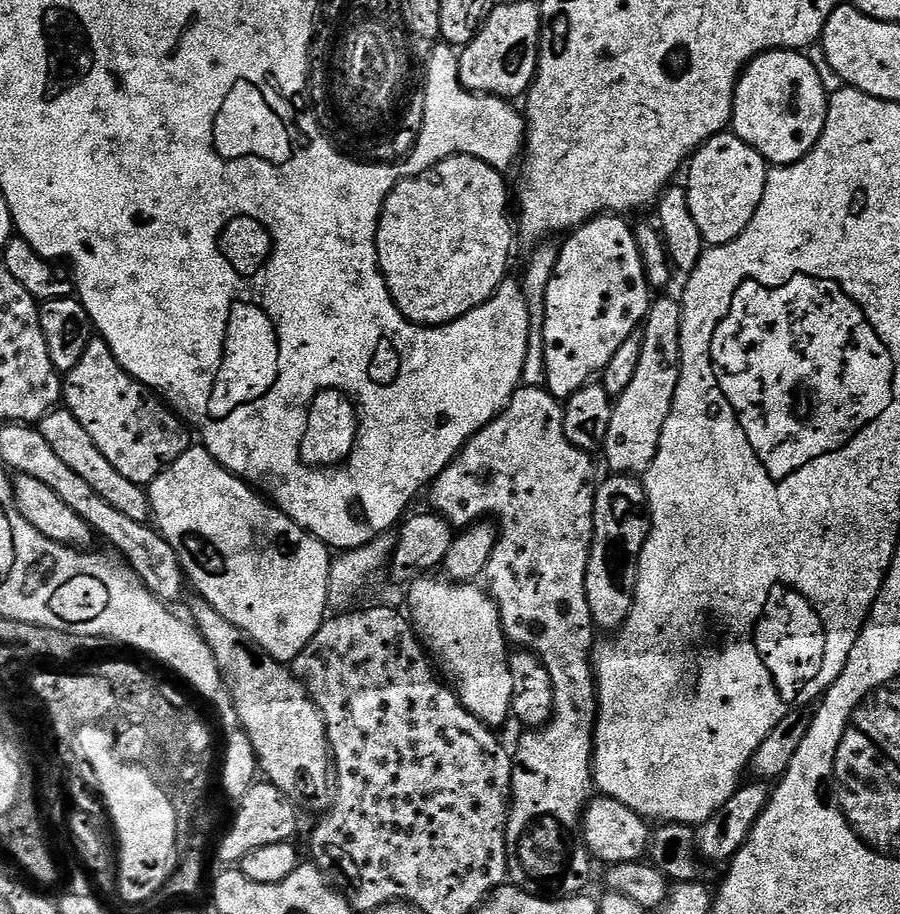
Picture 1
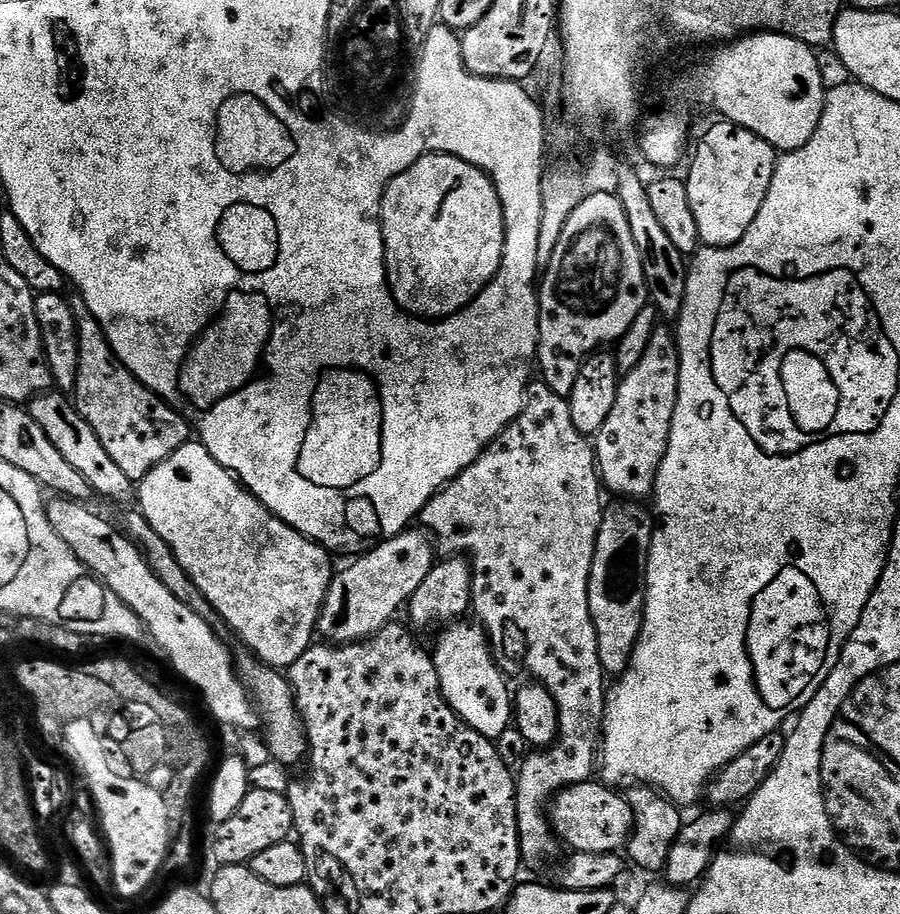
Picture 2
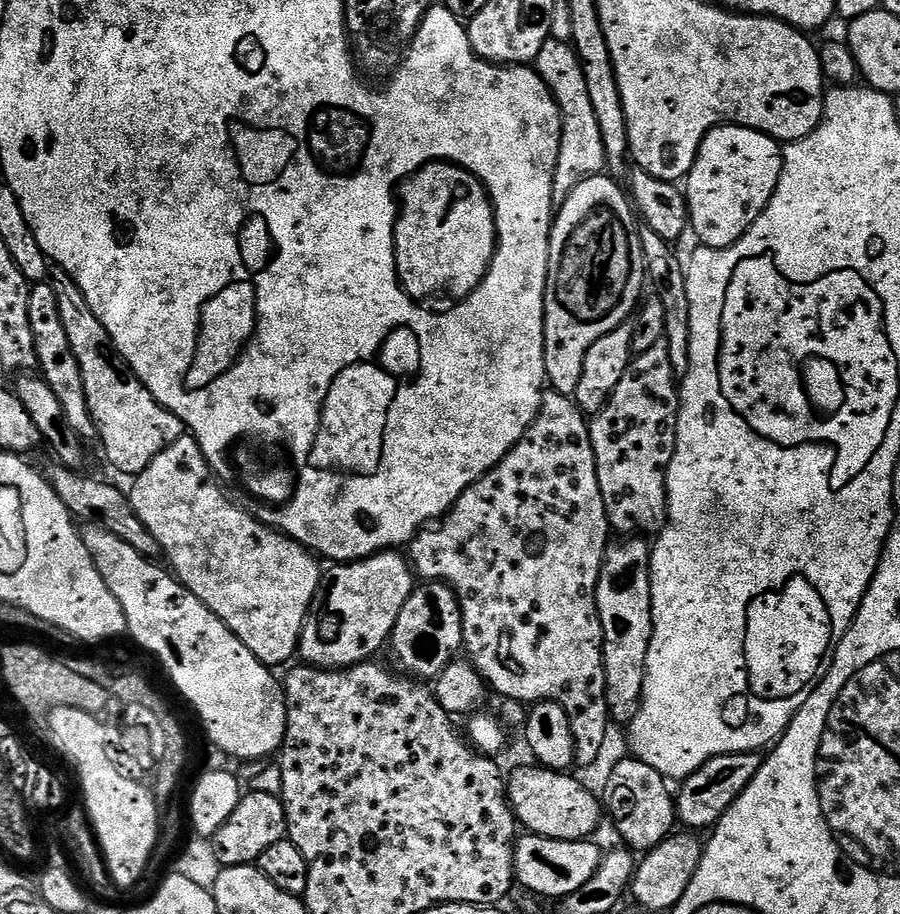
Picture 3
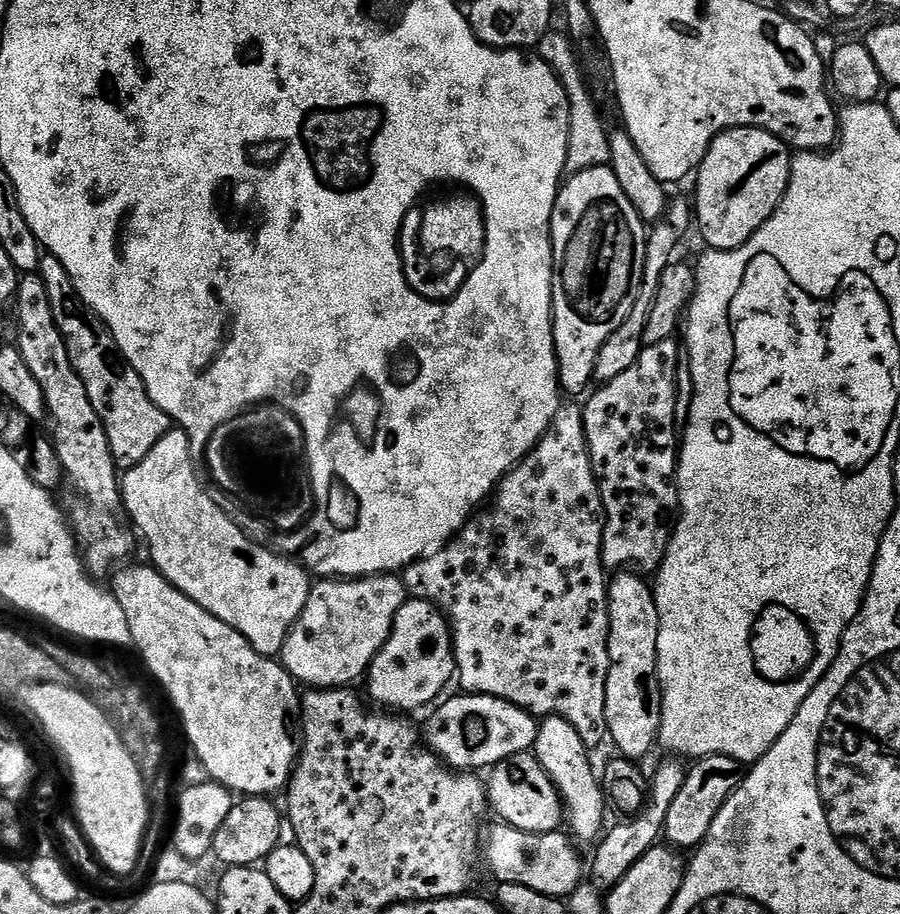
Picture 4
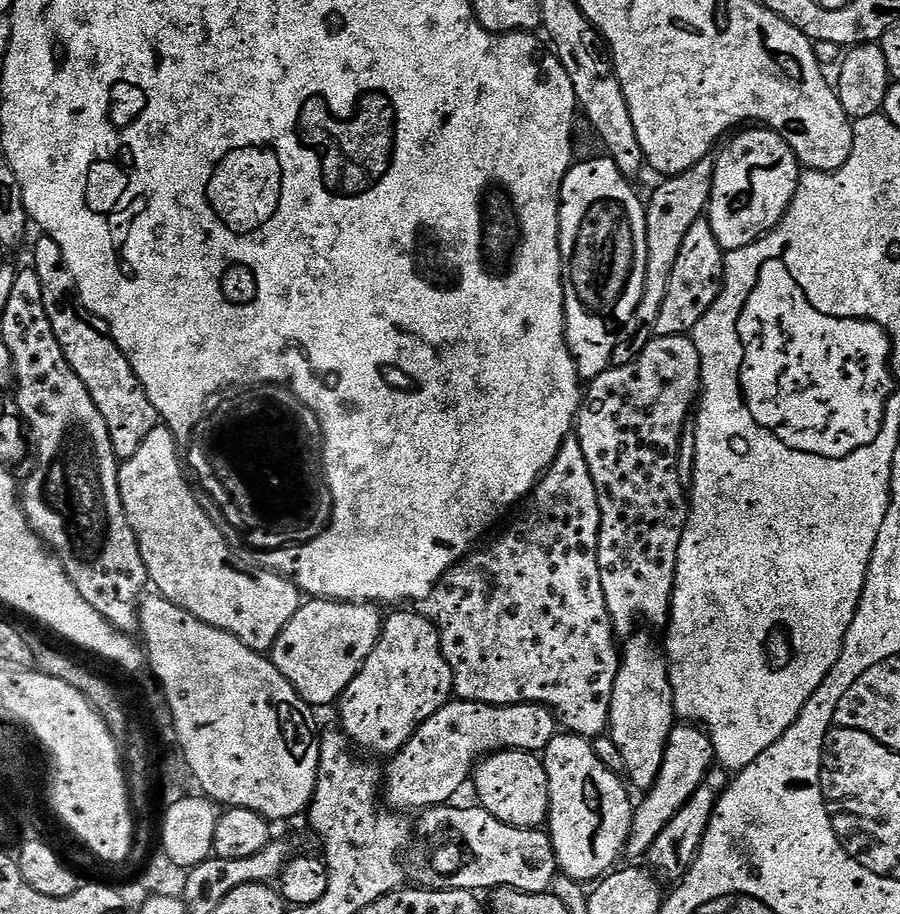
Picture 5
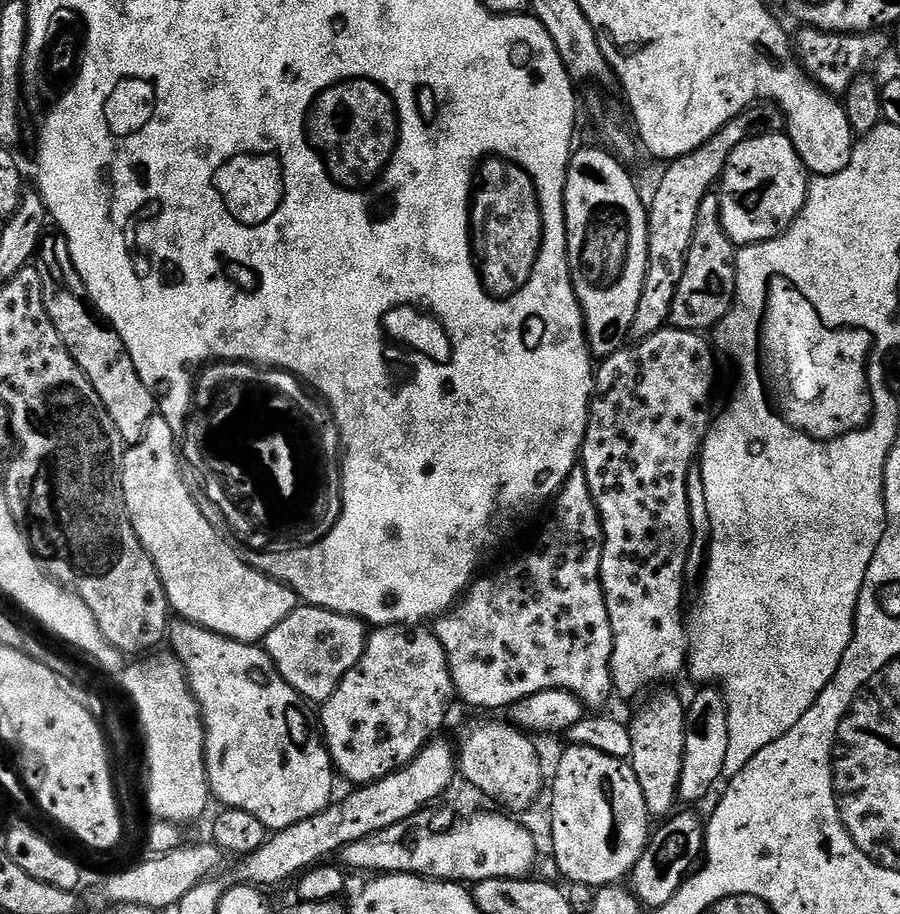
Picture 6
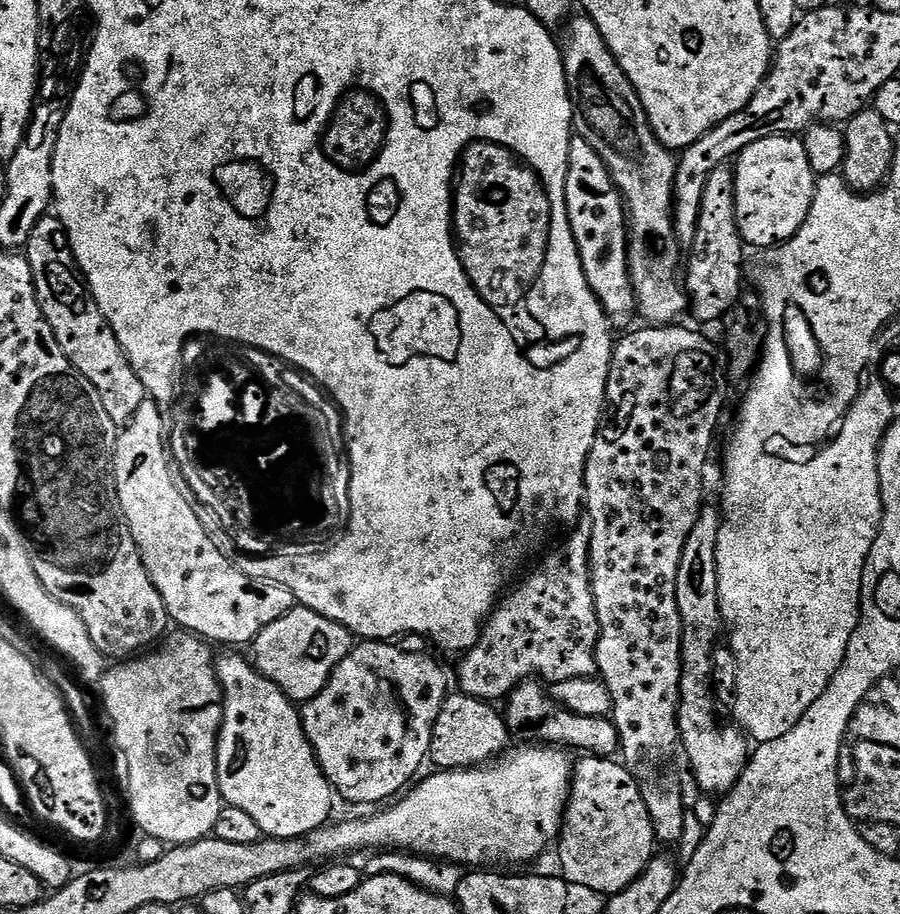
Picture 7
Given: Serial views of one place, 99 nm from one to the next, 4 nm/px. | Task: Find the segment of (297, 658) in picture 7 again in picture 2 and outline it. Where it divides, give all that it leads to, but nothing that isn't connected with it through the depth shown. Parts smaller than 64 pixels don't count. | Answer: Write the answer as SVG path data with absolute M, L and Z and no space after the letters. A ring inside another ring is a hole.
M405 530L394 538L381 540L376 547L357 555L349 568L341 572L339 569L333 575L316 623L317 633L327 643L354 644L357 640L367 640L397 619L396 611L399 608L401 611L411 600L434 563L433 541L423 531L412 531Z

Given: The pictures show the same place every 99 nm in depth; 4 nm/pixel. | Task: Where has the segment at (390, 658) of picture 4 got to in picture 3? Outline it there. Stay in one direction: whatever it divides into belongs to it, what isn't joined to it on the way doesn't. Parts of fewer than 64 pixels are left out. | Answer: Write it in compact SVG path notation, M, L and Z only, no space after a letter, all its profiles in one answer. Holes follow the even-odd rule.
M421 583L413 591L406 606L402 606L402 614L398 614L398 622L390 637L390 649L392 648L397 662L401 664L399 667L409 677L432 682L442 675L448 664L457 659L463 647L464 627L455 592L447 584Z

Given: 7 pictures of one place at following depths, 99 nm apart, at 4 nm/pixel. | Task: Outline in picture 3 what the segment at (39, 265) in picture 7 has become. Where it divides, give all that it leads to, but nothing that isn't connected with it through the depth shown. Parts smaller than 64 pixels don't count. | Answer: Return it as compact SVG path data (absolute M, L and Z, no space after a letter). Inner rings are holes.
M53 267L50 283L58 297L58 314L62 318L62 326L66 326L70 350L74 350L74 358L78 358L78 366L82 370L86 402L90 406L96 436L104 443L104 456L118 471L135 478L150 466L150 462L154 462L154 458L158 458L163 448L169 448L186 435L184 423L171 410L161 406L154 394L150 394L147 386L124 363L112 345L110 334L106 334L106 326L102 326L102 322L98 322L98 314L90 310L90 302L82 298L82 290L78 290L74 278Z

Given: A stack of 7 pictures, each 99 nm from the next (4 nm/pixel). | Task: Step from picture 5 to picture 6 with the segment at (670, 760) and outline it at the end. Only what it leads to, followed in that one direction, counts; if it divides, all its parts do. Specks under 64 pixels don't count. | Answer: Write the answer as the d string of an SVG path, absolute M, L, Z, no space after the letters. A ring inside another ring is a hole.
M704 686L701 688L704 689L702 689L692 701L687 701L684 714L684 756L681 758L682 770L680 774L680 788L678 791L678 796L681 801L702 799L703 796L715 786L716 779L721 779L721 777L724 776L724 763L726 762L726 750L728 749L728 708L724 705L724 696L719 687Z

